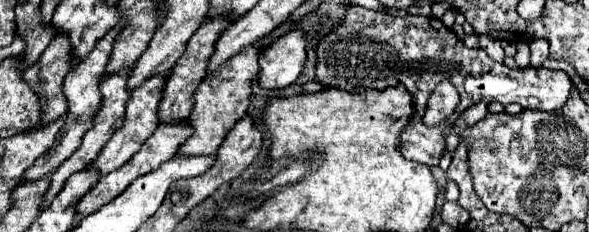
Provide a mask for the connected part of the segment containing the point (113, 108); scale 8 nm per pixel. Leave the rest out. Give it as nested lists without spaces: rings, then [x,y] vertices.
[[[117,73],[117,77],[107,77],[105,81],[99,83],[99,91],[101,91],[101,109],[93,115],[93,127],[83,135],[83,141],[81,141],[81,147],[69,157],[65,159],[57,171],[53,173],[53,179],[51,179],[51,185],[49,189],[45,191],[43,199],[41,199],[41,211],[49,205],[49,201],[53,201],[55,193],[61,191],[61,185],[77,171],[83,171],[85,165],[89,161],[93,161],[93,157],[97,157],[97,153],[101,151],[101,145],[105,145],[105,141],[109,141],[109,137],[113,135],[113,129],[117,129],[117,125],[121,125],[121,117],[125,115],[125,101],[129,99],[129,93],[125,93],[125,73]]]

